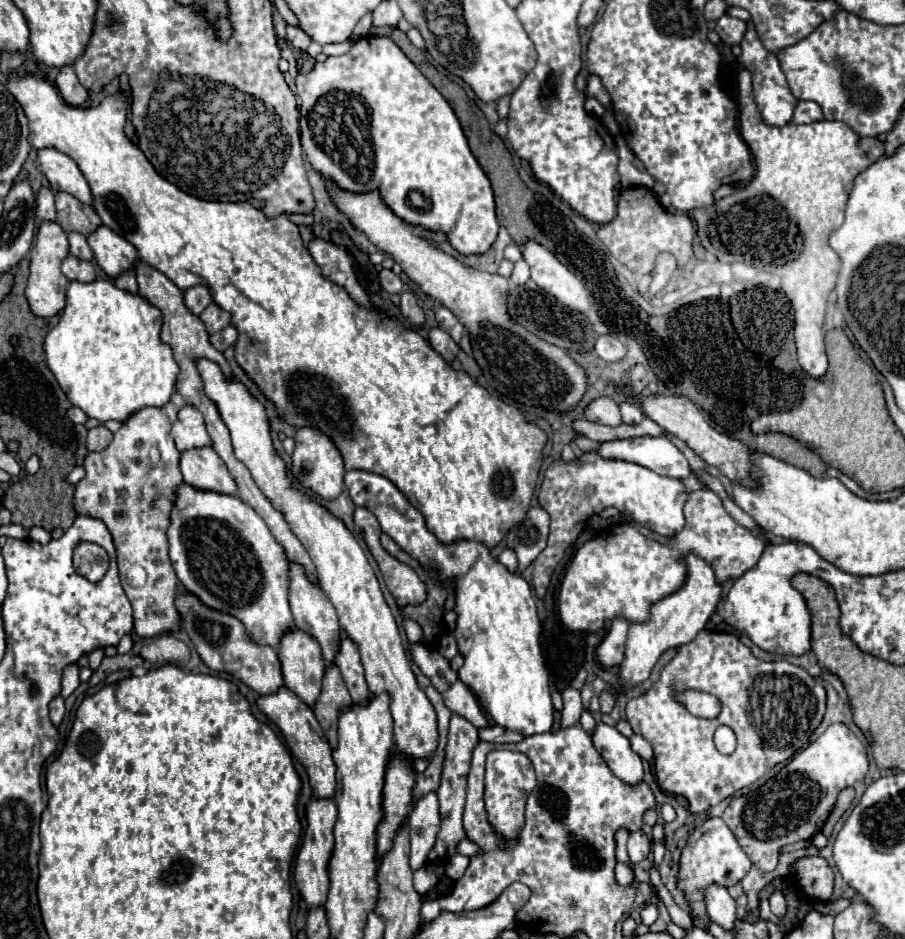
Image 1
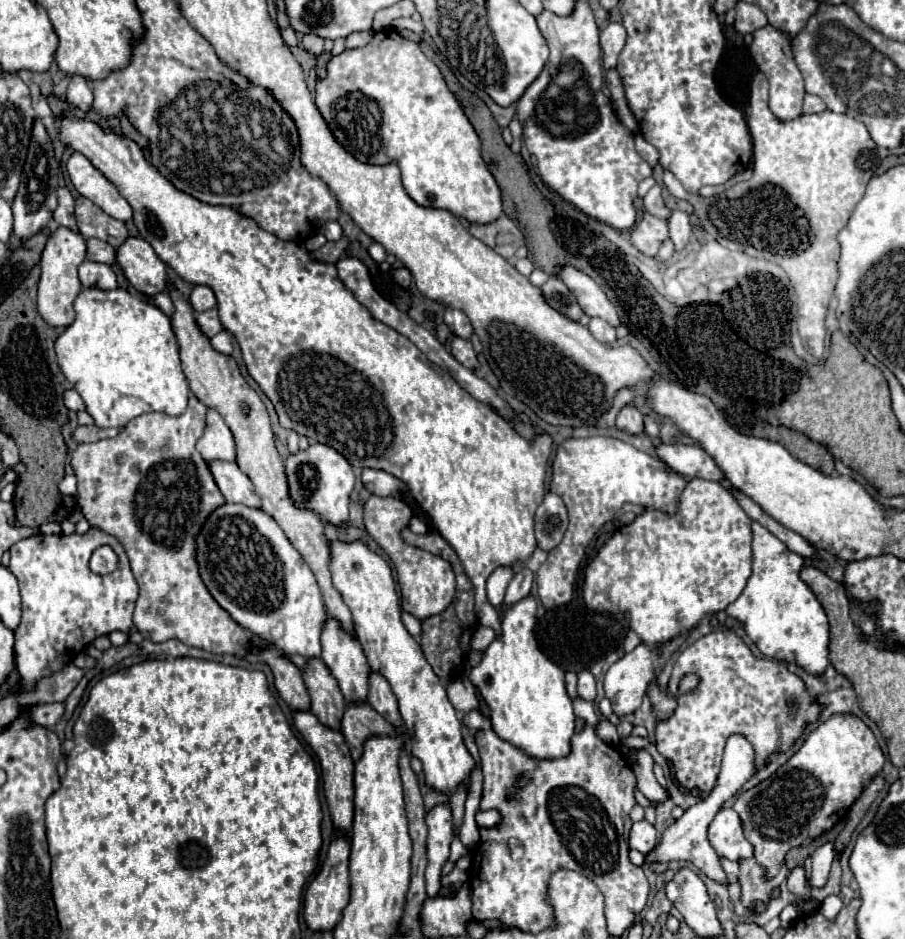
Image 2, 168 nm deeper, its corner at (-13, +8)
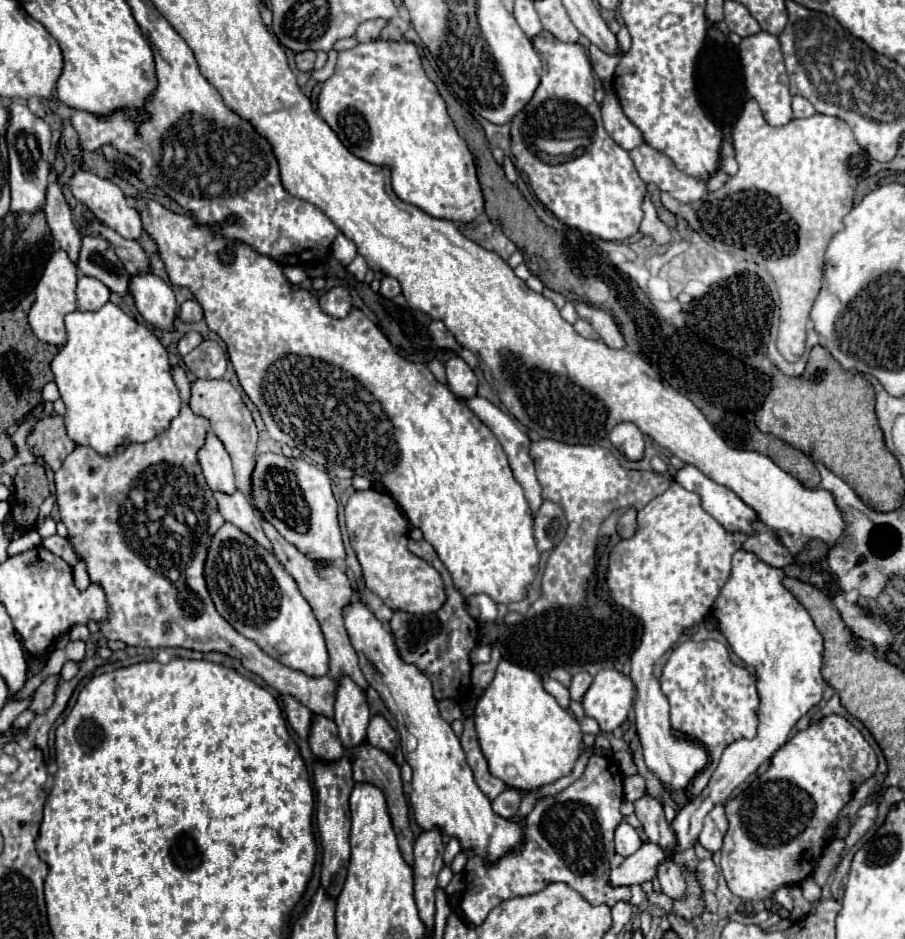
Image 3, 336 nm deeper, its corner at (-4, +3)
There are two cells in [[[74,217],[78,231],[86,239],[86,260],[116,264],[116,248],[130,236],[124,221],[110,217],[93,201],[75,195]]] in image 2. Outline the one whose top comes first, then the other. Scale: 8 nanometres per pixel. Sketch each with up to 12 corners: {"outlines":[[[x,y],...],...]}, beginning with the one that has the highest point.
{"outlines":[[[75,195],[74,217],[85,239],[118,248],[130,236],[87,197]],[[86,239],[86,260],[115,266],[116,248]]]}

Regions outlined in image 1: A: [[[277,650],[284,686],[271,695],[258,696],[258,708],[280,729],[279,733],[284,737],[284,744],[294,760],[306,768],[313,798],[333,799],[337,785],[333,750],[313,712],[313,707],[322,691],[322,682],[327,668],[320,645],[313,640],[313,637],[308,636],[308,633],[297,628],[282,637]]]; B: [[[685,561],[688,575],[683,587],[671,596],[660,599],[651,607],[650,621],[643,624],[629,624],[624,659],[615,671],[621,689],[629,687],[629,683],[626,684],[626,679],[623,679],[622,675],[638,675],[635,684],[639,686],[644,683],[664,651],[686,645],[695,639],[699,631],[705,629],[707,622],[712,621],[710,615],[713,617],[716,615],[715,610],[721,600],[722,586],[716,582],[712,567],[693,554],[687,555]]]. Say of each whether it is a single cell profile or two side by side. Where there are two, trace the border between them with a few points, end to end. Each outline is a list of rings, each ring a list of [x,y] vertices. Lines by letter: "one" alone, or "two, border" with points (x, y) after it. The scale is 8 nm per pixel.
A: two, border (284, 686), (287, 686), (312, 708)
B: one

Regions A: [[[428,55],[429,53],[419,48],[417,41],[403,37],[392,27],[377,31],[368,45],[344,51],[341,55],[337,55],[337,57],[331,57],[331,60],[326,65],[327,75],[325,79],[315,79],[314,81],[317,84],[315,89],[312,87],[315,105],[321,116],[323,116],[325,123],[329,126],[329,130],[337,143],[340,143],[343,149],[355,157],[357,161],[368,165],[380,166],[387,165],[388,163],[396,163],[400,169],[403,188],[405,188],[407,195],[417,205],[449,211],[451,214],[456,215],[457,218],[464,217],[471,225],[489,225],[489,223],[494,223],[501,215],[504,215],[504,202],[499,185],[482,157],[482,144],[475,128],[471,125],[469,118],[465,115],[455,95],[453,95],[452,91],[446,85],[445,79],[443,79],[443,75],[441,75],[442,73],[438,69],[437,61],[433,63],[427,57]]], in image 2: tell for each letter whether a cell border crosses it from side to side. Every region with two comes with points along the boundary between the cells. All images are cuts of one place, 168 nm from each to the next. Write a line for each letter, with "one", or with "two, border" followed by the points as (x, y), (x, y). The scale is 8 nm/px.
A: one

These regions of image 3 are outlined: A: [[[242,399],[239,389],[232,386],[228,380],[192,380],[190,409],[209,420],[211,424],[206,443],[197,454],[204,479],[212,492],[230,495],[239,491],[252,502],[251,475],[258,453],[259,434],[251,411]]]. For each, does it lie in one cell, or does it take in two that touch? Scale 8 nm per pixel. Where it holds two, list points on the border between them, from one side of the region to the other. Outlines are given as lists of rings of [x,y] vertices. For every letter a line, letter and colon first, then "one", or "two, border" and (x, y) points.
A: two, border (211, 430), (223, 445), (230, 458), (234, 484), (237, 490)

